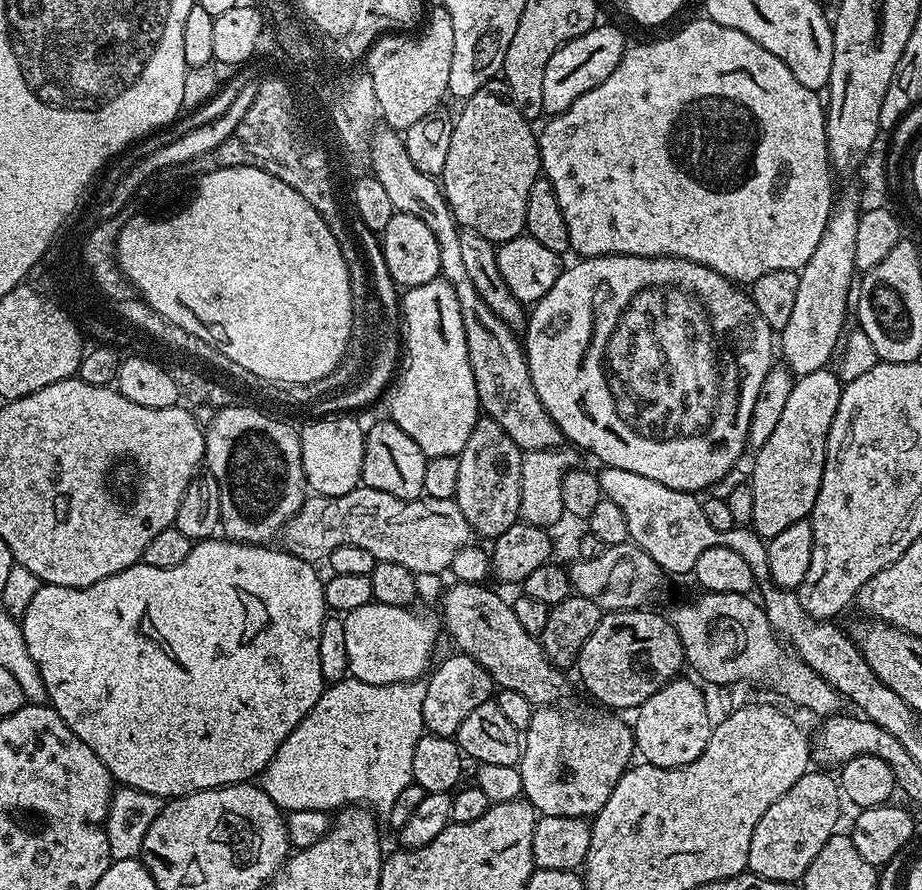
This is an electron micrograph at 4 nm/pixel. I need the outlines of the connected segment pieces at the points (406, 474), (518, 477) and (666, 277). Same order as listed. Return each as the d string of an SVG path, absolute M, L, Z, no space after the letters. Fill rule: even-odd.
M383 418L364 434L364 457L362 458L363 487L382 490L382 494L394 494L394 498L418 500L424 496L424 479L426 478L426 459L423 450L391 419Z
M487 418L476 421L466 446L458 457L458 482L454 497L458 510L470 522L477 537L495 538L520 520L522 490L522 450L498 426L498 422Z
M617 255L589 256L575 262L577 264L573 268L565 267L558 282L554 282L548 293L531 305L523 329L524 336L522 332L522 347L528 360L530 378L546 414L550 414L569 445L577 444L572 446L593 452L601 460L601 465L642 474L674 490L700 494L703 488L718 483L746 452L750 414L754 414L754 402L758 402L762 378L766 378L774 366L774 329L768 325L766 318L762 318L762 314L758 314L758 306L754 306L751 295L741 285L698 262L673 256Z

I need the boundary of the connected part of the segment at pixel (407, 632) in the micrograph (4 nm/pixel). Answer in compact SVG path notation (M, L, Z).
M367 606L354 609L343 617L343 621L351 679L370 682L374 686L386 686L407 684L425 675L429 667L428 655L436 648L436 628L427 624L422 617L415 616L412 610Z

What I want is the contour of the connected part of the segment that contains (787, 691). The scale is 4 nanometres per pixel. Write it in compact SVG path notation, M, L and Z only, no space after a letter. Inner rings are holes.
M706 591L699 595L689 604L678 605L670 612L670 619L682 642L687 667L692 667L705 685L761 684L819 718L834 716L841 711L841 695L794 651L785 647L761 605L755 599L752 601L751 595Z

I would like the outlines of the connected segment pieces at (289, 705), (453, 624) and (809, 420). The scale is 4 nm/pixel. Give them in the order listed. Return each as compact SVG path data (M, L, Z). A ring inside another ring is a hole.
M213 538L193 543L190 554L186 554L186 559L178 562L178 566L159 568L141 562L122 570L118 574L110 574L110 578L102 578L102 582L94 582L94 586L86 586L85 588L40 584L36 589L34 598L30 598L30 606L26 606L22 617L26 650L30 650L30 658L42 674L42 682L46 686L46 694L48 695L47 703L64 719L66 726L70 726L70 730L74 730L74 734L78 734L78 738L82 738L82 742L86 742L86 746L90 746L90 750L94 750L94 754L98 754L98 758L108 767L108 773L112 776L113 781L119 782L123 787L135 788L138 792L154 794L161 798L175 798L191 792L201 792L207 788L222 788L225 784L252 782L259 777L265 766L274 758L278 746L282 746L282 742L286 742L290 733L300 725L302 718L306 718L306 714L310 714L314 702L318 702L318 698L324 693L326 687L326 681L322 678L322 665L318 662L318 638L322 634L322 622L326 615L325 581L316 573L316 568L317 565L313 561L298 558L293 552L285 552L276 546L240 544L237 540Z
M452 582L452 585L444 592L444 624L448 627L448 632L452 635L452 640L457 644L459 651L463 655L474 658L474 662L478 662L478 666L482 666L492 676L492 683L497 689L505 688L506 690L514 690L518 694L522 694L530 701L534 706L552 706L557 703L556 700L564 692L564 676L565 673L561 669L556 668L550 661L548 661L548 655L542 650L539 639L537 637L526 634L526 629L518 623L518 617L515 616L511 603L506 599L503 600L494 589L488 588L484 584L462 584L459 582Z
M823 368L799 377L790 390L790 398L782 410L782 419L774 434L755 453L750 485L754 496L754 512L750 527L763 538L782 534L786 526L811 517L818 498L826 446L834 414L838 410L842 381L835 371Z

